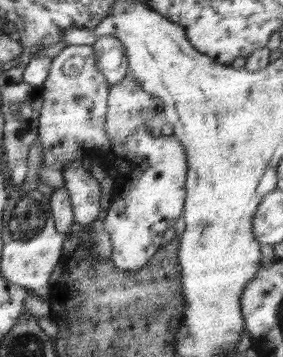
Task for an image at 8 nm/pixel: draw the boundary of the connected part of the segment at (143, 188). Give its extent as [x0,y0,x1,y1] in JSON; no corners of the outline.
[38,45,188,270]

